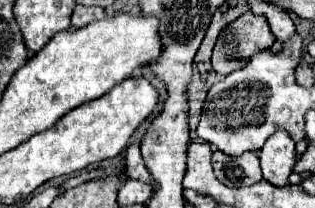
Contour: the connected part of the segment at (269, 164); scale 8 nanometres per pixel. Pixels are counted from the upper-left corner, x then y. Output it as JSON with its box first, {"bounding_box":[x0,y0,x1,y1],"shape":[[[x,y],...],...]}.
{"bounding_box":[258,131,296,187],"shape":[[[276,131],[266,145],[258,151],[264,179],[276,187],[290,185],[288,177],[296,163],[296,151],[292,139],[284,135],[284,131]]]}

